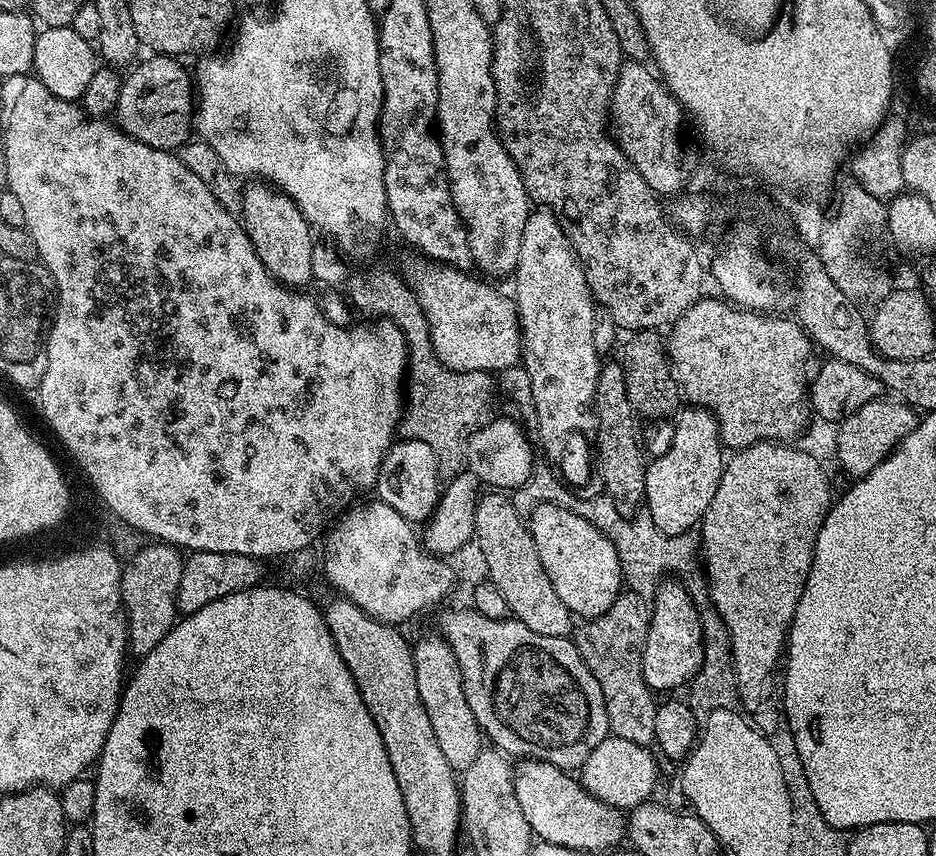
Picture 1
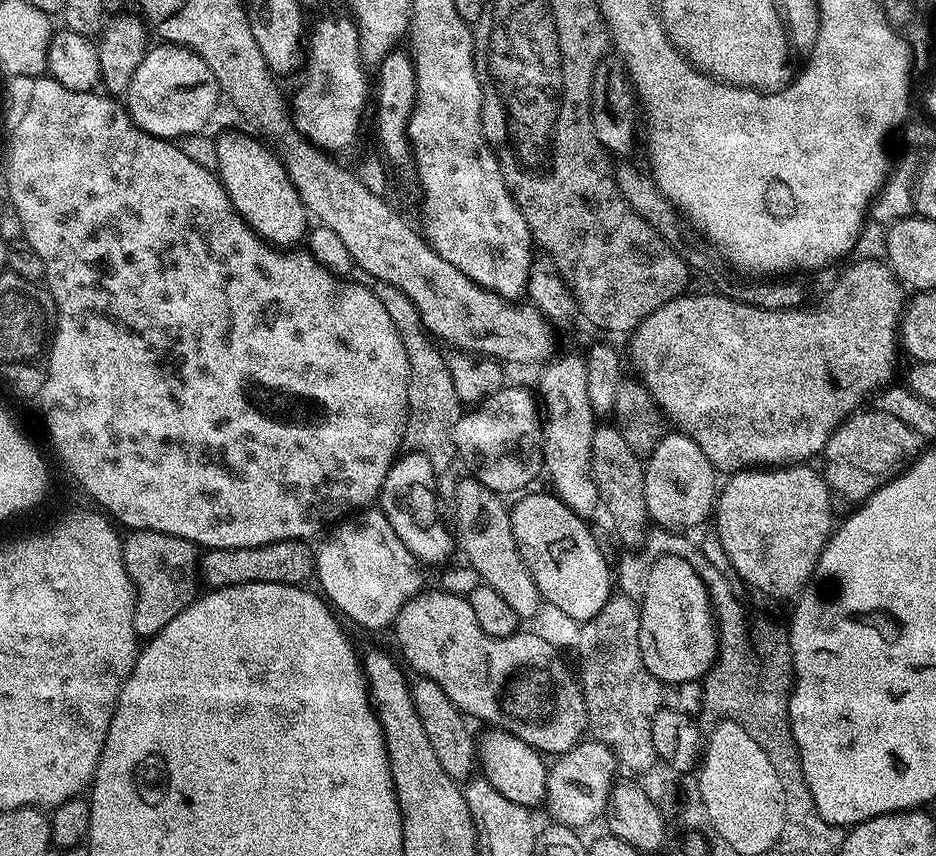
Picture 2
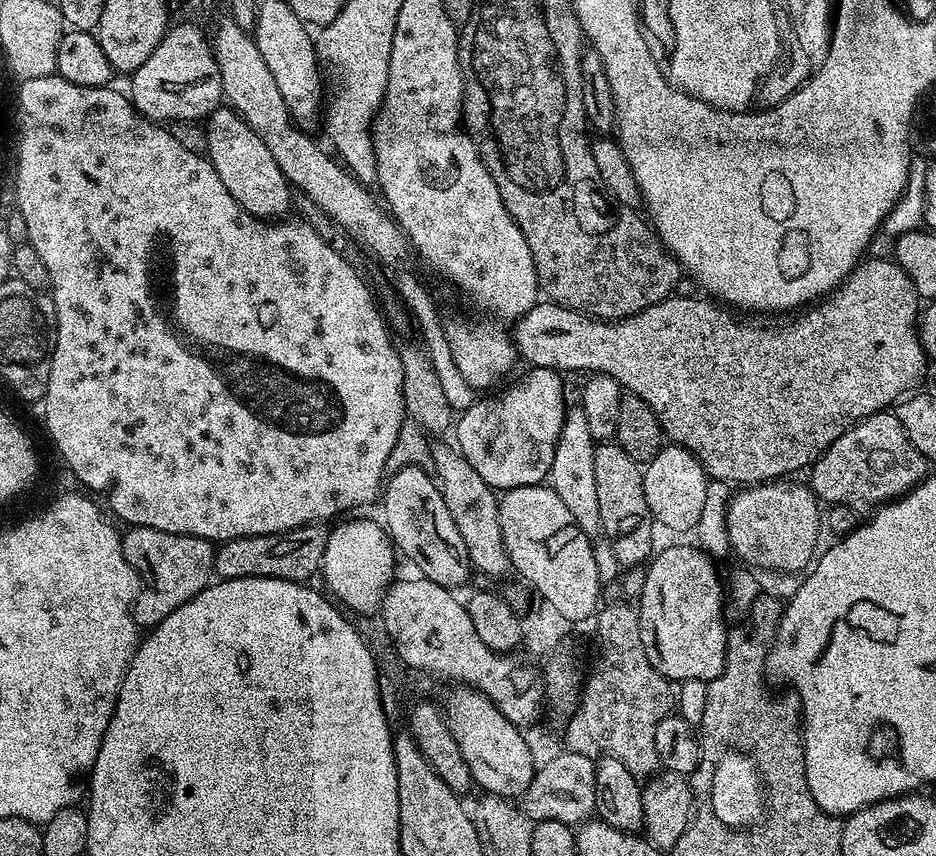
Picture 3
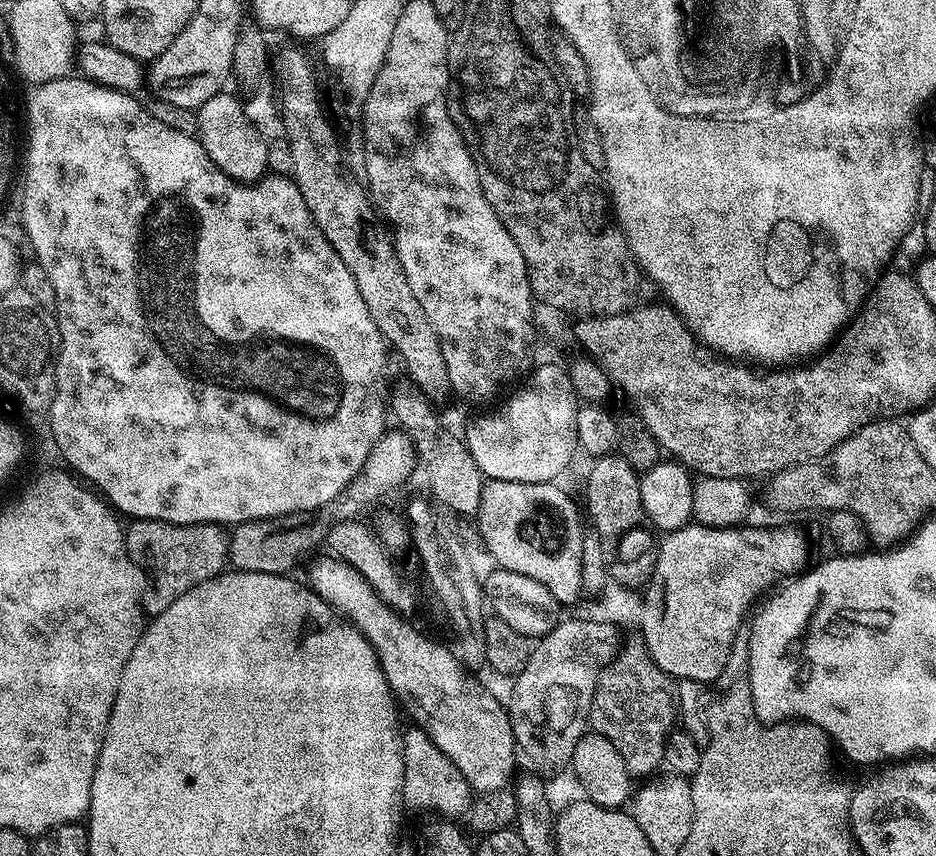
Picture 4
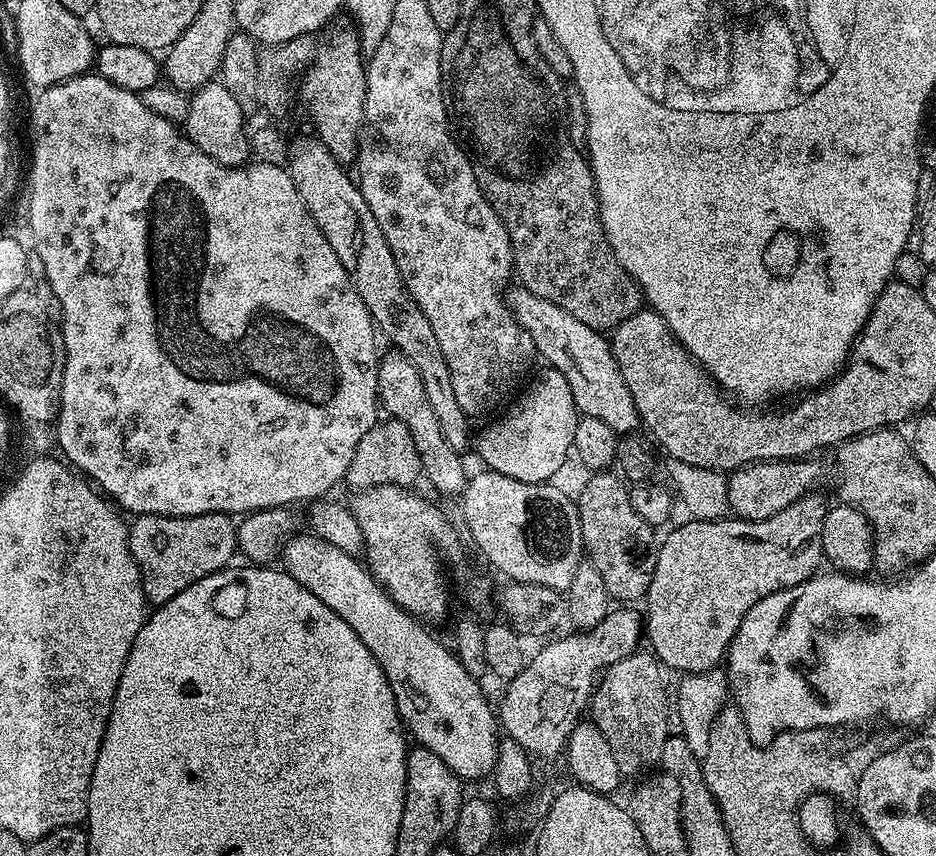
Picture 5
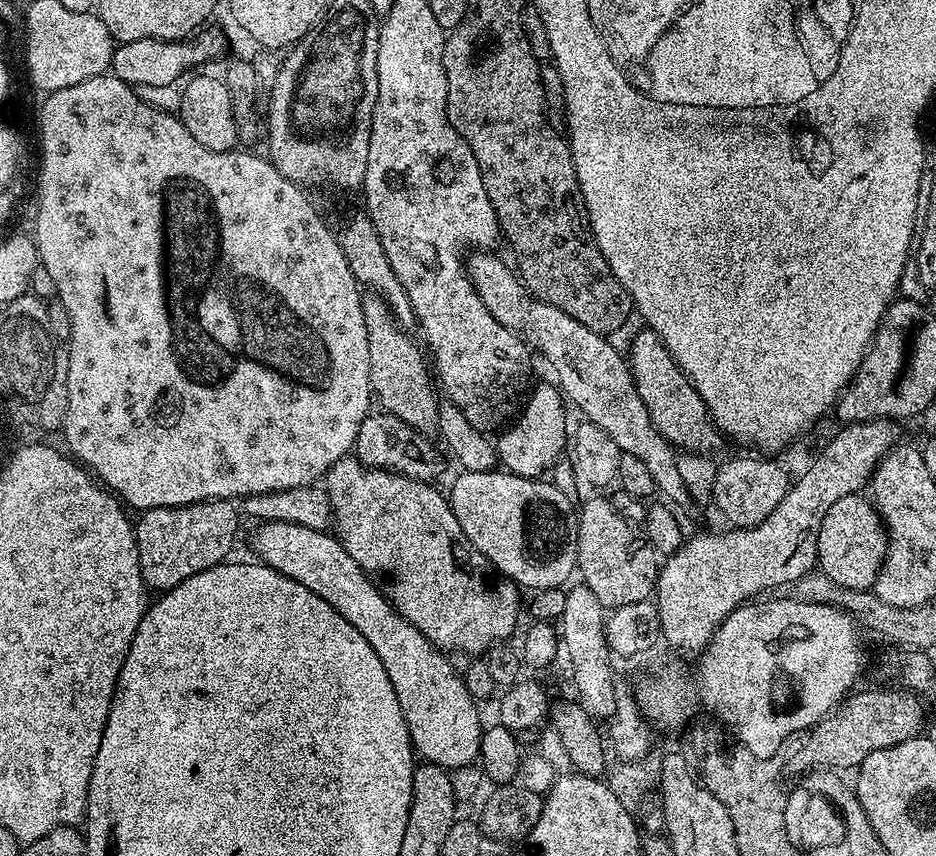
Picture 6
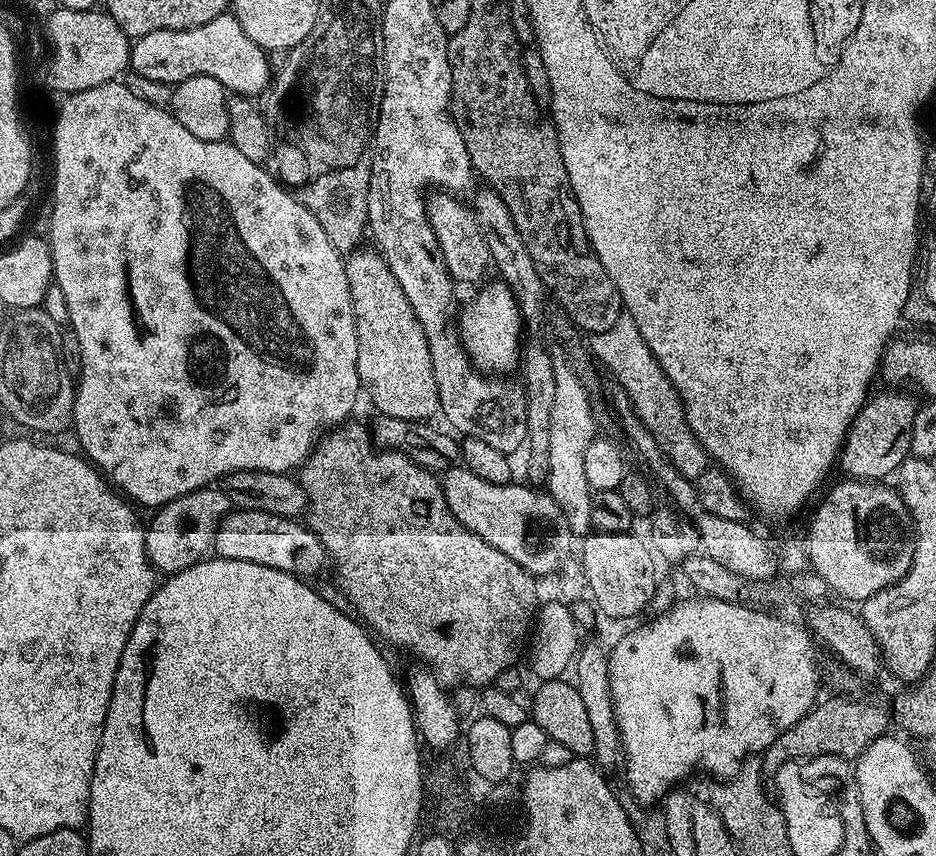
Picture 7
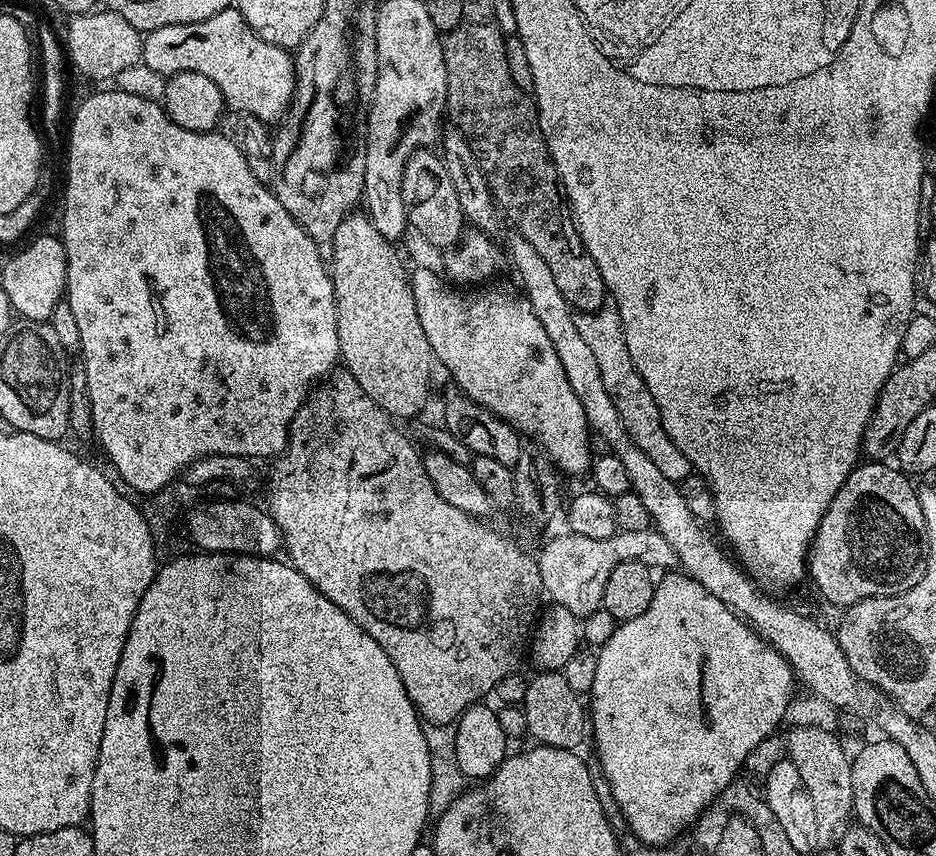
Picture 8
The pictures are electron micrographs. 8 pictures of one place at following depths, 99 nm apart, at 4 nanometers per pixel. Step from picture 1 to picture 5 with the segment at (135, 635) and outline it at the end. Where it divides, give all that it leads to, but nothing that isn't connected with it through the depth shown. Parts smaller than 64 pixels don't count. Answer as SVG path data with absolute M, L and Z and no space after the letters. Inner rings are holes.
M227 512L193 516L133 515L128 524L128 549L144 583L145 601L152 606L170 602L186 586L229 567L233 563L232 555L238 552L237 527L237 521Z

